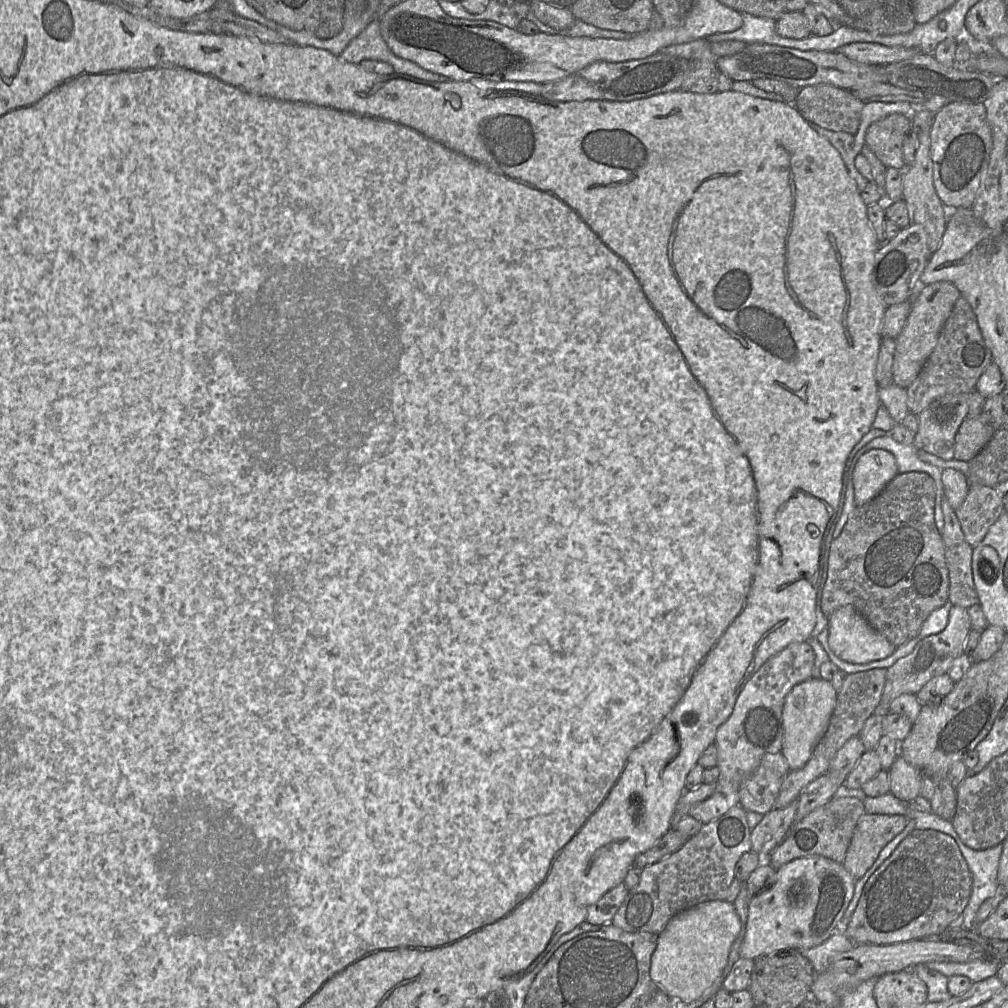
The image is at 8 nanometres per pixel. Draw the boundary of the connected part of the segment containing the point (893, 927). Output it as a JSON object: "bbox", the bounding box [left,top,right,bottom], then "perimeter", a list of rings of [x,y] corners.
{"bbox":[846,828,972,945],"perimeter":[[[915,828],[865,883],[846,936],[855,944],[872,945],[937,936],[962,914],[971,890],[972,875],[954,838],[935,829]]]}

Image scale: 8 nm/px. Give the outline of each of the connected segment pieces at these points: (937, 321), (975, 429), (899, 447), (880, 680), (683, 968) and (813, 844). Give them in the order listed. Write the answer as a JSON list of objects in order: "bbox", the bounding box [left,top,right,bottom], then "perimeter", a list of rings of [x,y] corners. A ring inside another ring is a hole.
[{"bbox":[892,281,961,388],"perimeter":[[[938,281],[929,285],[920,285],[908,315],[906,324],[895,339],[896,348],[892,366],[892,381],[895,385],[908,388],[917,378],[925,362],[934,350],[941,329],[950,316],[953,306],[961,293],[949,281]]]},{"bbox":[953,415,995,462],"perimeter":[[[987,415],[966,417],[955,436],[953,459],[970,462],[990,442],[995,432]]]},{"bbox":[857,434,944,534],"perimeter":[[[890,434],[883,437],[875,438],[867,443],[857,452],[860,456],[872,449],[883,449],[890,452],[896,462],[898,473],[923,472],[933,478],[936,485],[936,499],[934,506],[934,522],[938,532],[941,534],[944,528],[944,516],[942,510],[943,500],[943,483],[942,469],[926,463],[918,457],[918,449],[911,445],[904,445],[897,442]]]},{"bbox":[773,669,887,809],"perimeter":[[[871,669],[864,672],[846,674],[841,690],[837,692],[837,701],[831,715],[827,731],[818,742],[807,763],[800,769],[789,771],[782,780],[773,809],[781,809],[797,800],[801,790],[810,782],[826,773],[836,753],[848,739],[859,735],[865,721],[874,714],[880,703],[886,681],[887,669]]]},{"bbox":[650,900,741,1003],"perimeter":[[[727,900],[706,901],[679,912],[658,935],[657,947],[650,964],[652,980],[661,986],[669,997],[679,998],[685,1003],[698,999],[722,974],[740,929],[741,923],[735,907]]]},{"bbox":[763,797,866,870],"perimeter":[[[833,797],[826,804],[816,808],[803,819],[794,821],[784,840],[778,846],[776,846],[776,848],[767,857],[765,857],[765,861],[763,862],[769,862],[775,870],[794,859],[812,855],[823,856],[835,862],[842,863],[851,842],[857,822],[865,813],[866,811],[863,802],[858,798]]]}]

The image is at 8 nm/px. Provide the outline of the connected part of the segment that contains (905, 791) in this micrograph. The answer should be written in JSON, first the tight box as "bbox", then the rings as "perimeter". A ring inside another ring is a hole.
{"bbox":[888,756,923,801],"perimeter":[[[897,756],[888,770],[890,792],[902,801],[909,801],[920,795],[923,777],[919,769]]]}

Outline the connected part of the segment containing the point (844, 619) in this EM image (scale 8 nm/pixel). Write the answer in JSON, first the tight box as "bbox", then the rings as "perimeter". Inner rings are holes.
{"bbox":[828,606,897,664],"perimeter":[[[842,606],[828,617],[828,643],[841,660],[865,664],[890,656],[897,647],[877,632],[852,606]]]}

